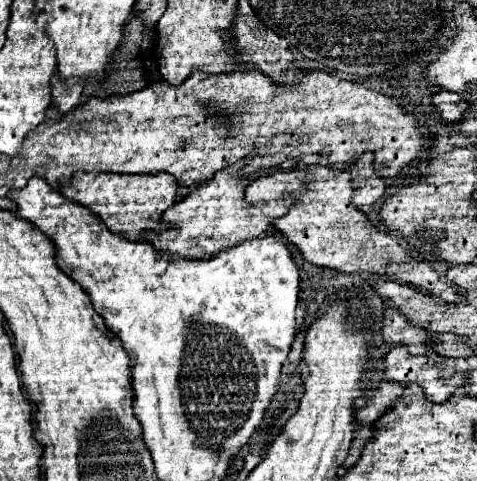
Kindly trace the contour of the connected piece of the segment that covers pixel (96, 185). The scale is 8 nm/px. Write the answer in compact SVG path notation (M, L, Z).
M91 172L91 174L75 174L73 184L63 188L63 196L83 204L93 214L97 214L105 226L125 236L131 242L143 242L145 230L163 232L169 228L161 220L163 212L177 202L177 180L171 174L155 174L155 176L139 176L139 174L105 174L105 172Z

